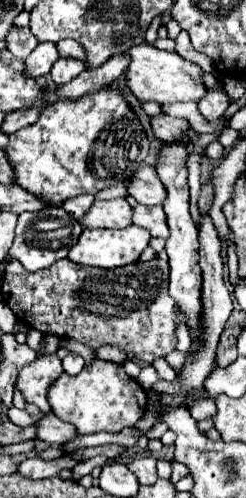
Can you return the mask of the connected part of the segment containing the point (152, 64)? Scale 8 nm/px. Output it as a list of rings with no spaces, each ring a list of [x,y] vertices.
[[[146,43],[132,47],[128,53],[132,57],[128,65],[128,87],[140,101],[156,101],[160,105],[176,101],[200,101],[208,93],[208,87],[202,81],[202,67],[180,57],[178,53],[160,51]]]

